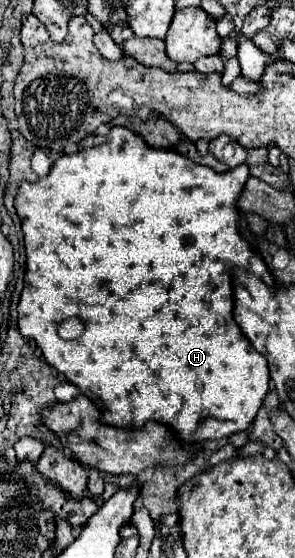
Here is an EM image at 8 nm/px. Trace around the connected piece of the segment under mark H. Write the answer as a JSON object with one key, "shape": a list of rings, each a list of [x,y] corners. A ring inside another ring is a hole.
{"shape":[[[114,126],[108,136],[88,136],[78,144],[78,150],[72,154],[60,156],[50,174],[36,182],[22,182],[16,196],[16,210],[22,220],[24,244],[26,244],[26,280],[18,304],[18,330],[24,338],[36,340],[42,350],[42,356],[50,366],[62,372],[74,386],[82,390],[102,412],[102,422],[114,426],[114,422],[138,422],[142,428],[148,420],[158,420],[166,424],[182,436],[182,442],[196,444],[204,440],[220,440],[224,436],[246,430],[262,400],[270,388],[270,370],[266,358],[262,354],[250,354],[252,344],[240,330],[240,326],[232,318],[234,306],[234,288],[232,288],[232,270],[250,270],[260,280],[268,284],[268,288],[276,290],[276,280],[272,278],[264,258],[260,256],[256,236],[251,232],[245,219],[244,212],[237,208],[236,202],[242,188],[248,180],[248,166],[242,164],[232,168],[230,172],[214,172],[208,166],[194,164],[190,158],[174,152],[170,148],[152,148],[146,140],[124,126]],[[78,316],[86,324],[84,334],[78,340],[62,340],[58,336],[58,324],[66,318]]]}

